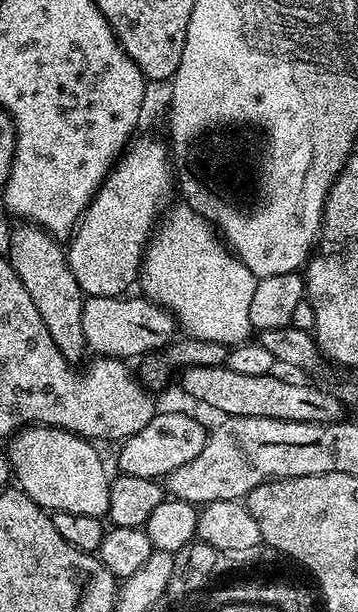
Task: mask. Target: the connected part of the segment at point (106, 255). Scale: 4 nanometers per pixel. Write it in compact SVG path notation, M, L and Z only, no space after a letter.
M140 137L130 140L68 238L69 269L75 275L82 294L120 297L132 281L134 284L138 280L145 247L166 208L169 157L165 154L165 145L153 137Z

